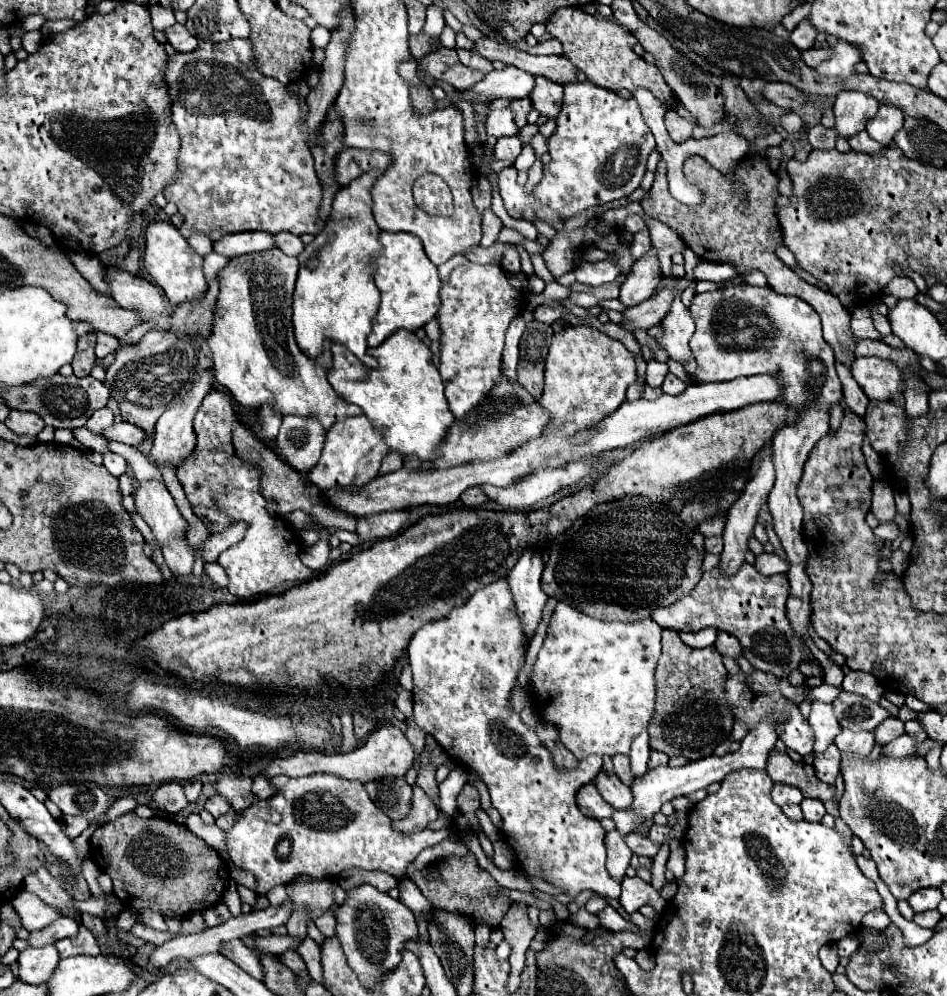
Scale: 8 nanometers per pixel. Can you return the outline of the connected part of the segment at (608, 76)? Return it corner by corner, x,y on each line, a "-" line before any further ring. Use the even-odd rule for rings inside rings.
562,7
552,15
552,19
546,23
546,29
552,37
562,41
564,45
564,57
568,57
580,71
586,73
586,77
596,83
598,87
620,91
628,89
634,91
638,87
646,87
658,95
666,105
672,103
674,93
666,85
660,69
656,65
648,65
642,57
638,57
632,47
638,43
630,31
622,29
616,21
610,19
598,19
594,15
582,13
582,9
574,7

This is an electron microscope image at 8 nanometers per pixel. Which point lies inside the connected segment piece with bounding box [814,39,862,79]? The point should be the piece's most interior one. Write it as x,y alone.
842,63

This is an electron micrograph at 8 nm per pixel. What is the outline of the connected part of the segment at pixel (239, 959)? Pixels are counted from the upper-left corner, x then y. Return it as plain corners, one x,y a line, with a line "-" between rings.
232,939
228,943
224,943
220,947
220,953
226,955
230,961
234,961
238,967
242,967
248,975
262,979
262,965
260,959
254,951
250,951
248,947
244,947
244,943
240,939

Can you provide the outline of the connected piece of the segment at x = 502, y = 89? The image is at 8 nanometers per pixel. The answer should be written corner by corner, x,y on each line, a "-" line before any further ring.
506,65
500,71
490,71
474,89
464,93
464,99
470,101
472,93
484,93
492,97
508,97
508,99
522,99
528,97
534,89
534,77
532,73
526,73
518,67

